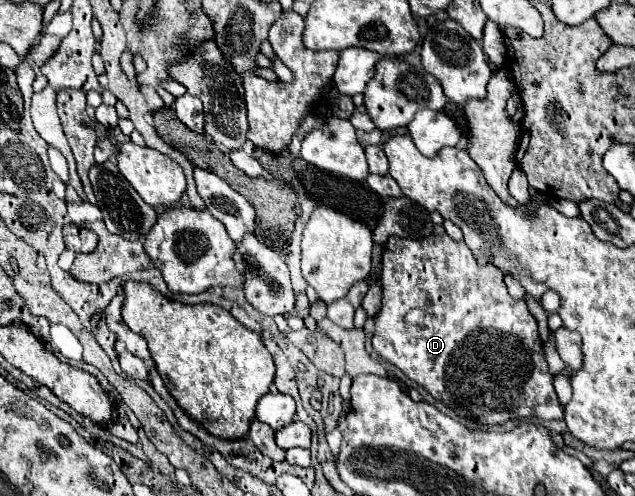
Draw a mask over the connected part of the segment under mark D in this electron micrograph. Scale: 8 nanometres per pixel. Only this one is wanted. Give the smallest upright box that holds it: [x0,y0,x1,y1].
[373,235,563,423]

